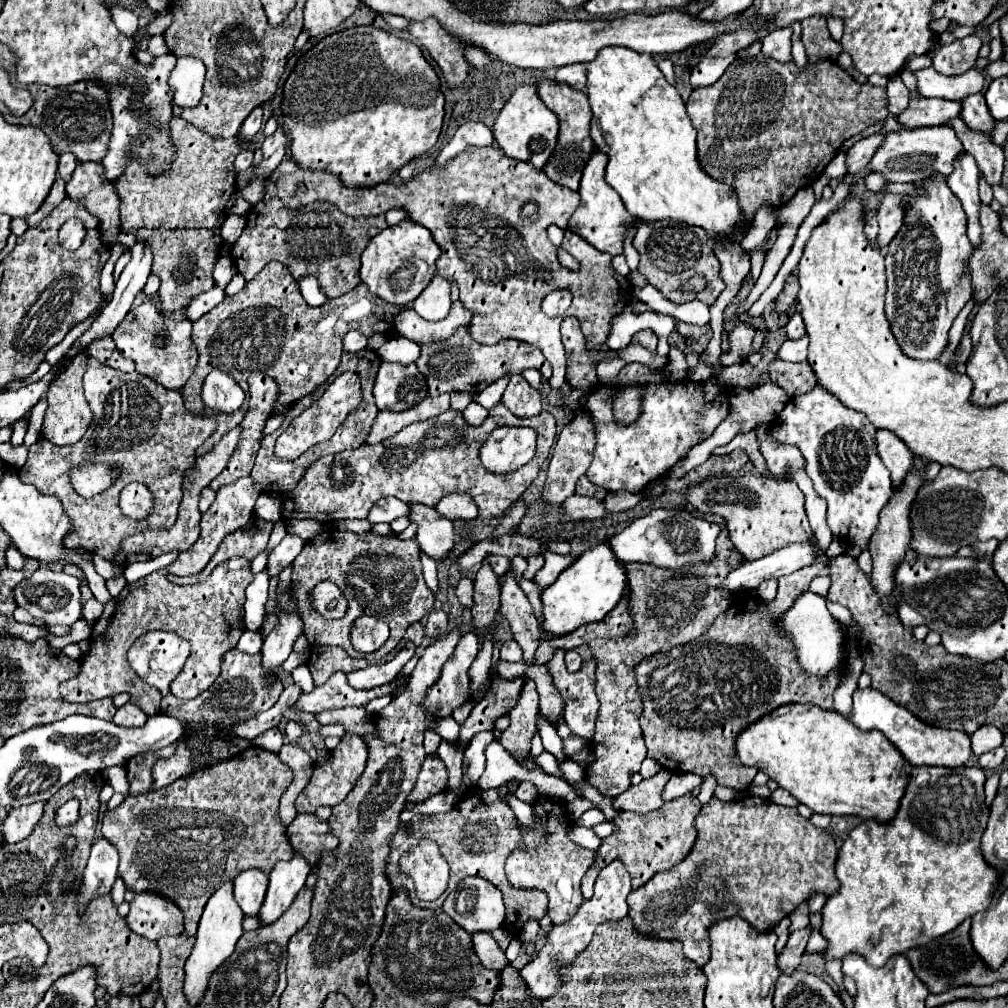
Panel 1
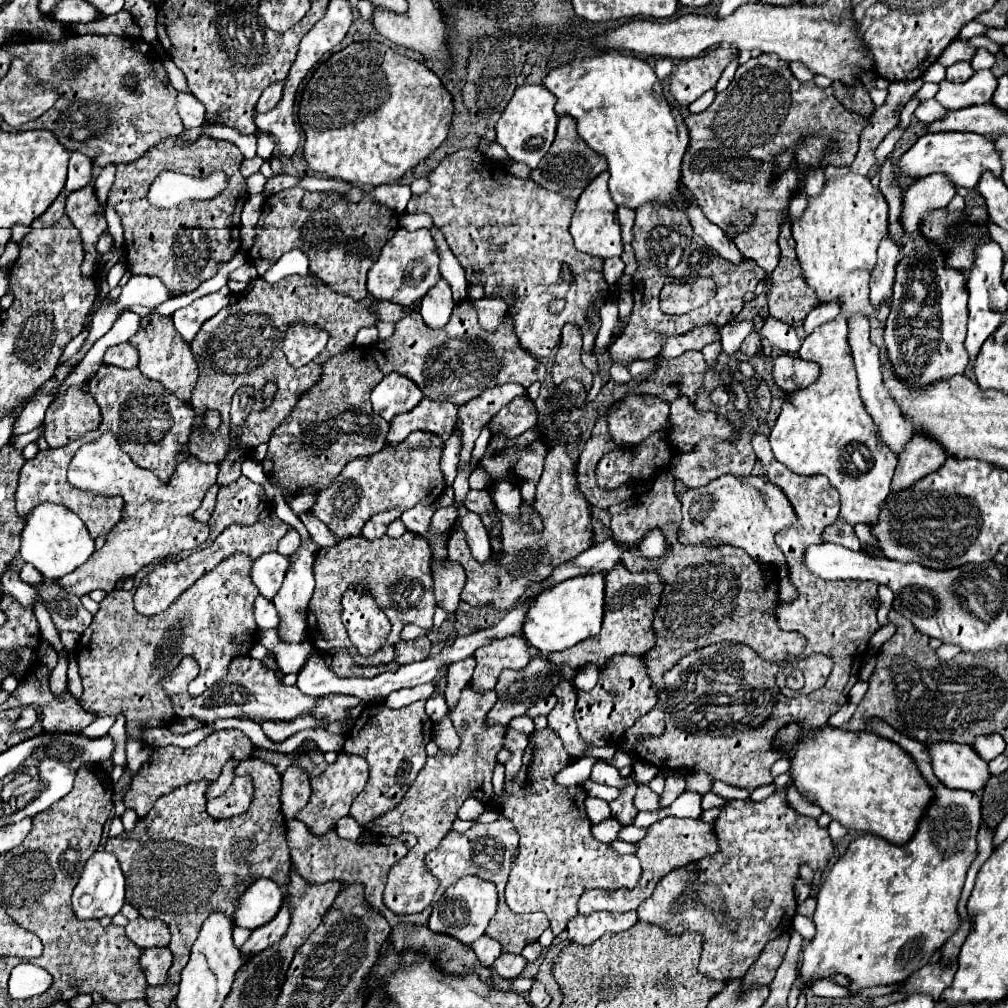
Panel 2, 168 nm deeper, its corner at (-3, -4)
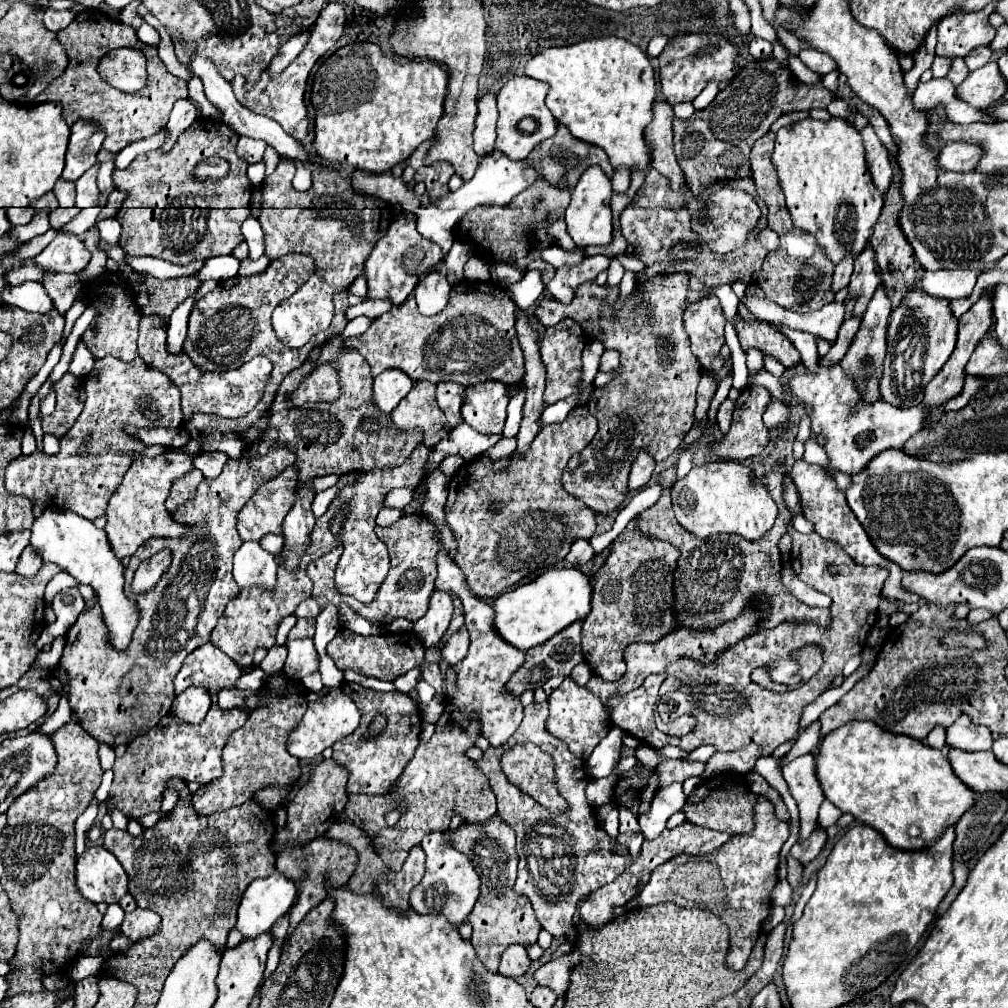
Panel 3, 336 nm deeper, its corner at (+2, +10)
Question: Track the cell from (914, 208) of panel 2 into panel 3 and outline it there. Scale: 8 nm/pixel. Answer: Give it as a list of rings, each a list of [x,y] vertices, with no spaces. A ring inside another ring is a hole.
[[[952,142],[940,150],[938,162],[942,170],[960,170],[968,172],[978,166],[978,158],[982,158],[982,150],[970,142]]]

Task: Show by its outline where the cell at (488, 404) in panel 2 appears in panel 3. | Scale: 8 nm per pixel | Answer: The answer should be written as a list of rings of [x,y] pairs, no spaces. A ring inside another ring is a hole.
[[[438,382],[436,384],[436,402],[440,410],[446,414],[452,428],[462,424],[460,406],[462,406],[462,386],[454,382]]]

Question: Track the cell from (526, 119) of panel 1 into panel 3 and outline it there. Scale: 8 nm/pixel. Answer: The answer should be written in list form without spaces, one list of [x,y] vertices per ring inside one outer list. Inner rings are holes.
[[[516,76],[508,80],[498,92],[498,138],[494,150],[506,154],[508,158],[526,158],[538,142],[544,142],[556,134],[556,122],[552,112],[546,108],[544,98],[548,94],[548,86],[540,80],[532,80],[528,76]]]

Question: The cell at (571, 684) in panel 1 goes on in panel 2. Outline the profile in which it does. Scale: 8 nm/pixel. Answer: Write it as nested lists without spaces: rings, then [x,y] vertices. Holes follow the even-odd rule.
[[[613,656],[605,662],[603,668],[599,668],[599,682],[591,692],[581,692],[571,682],[575,694],[577,694],[577,706],[575,706],[575,722],[579,728],[581,738],[591,746],[609,746],[615,744],[621,734],[631,728],[631,724],[647,714],[655,702],[657,702],[657,690],[651,684],[643,660],[639,656]]]

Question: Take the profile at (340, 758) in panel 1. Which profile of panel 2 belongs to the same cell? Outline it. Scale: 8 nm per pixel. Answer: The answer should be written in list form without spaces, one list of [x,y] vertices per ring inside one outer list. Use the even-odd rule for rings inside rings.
[[[341,750],[337,760],[333,764],[329,764],[327,770],[319,778],[311,780],[313,794],[309,798],[309,804],[299,812],[297,820],[303,820],[311,828],[311,832],[317,832],[317,834],[333,830],[337,820],[349,814],[349,806],[351,806],[353,798],[365,788],[367,778],[369,778],[369,764],[367,764],[367,760],[363,756],[347,754],[347,752]]]

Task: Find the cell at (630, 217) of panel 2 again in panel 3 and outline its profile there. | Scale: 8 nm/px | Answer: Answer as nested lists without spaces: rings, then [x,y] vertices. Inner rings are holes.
[[[618,168],[614,178],[612,178],[612,188],[616,192],[624,192],[624,188],[630,186],[630,172],[626,168]]]

